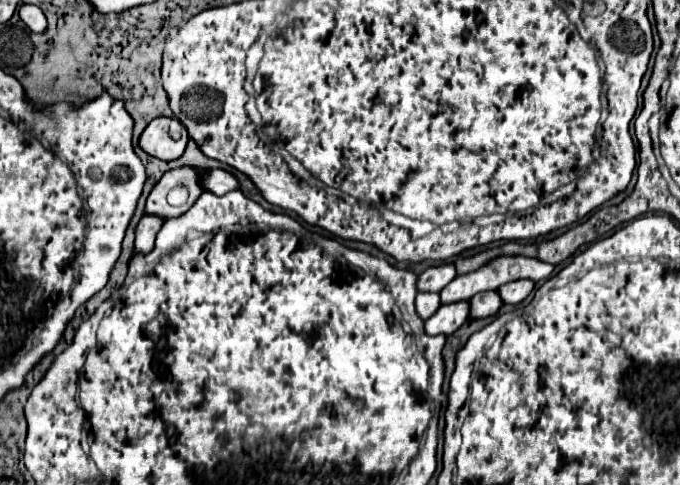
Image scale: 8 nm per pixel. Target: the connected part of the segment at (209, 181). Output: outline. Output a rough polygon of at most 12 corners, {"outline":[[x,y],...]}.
{"outline":[[206,172],[206,190],[224,196],[240,184],[232,172]]}

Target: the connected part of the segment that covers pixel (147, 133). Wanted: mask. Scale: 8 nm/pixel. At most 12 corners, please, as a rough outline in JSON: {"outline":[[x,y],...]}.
{"outline":[[154,118],[140,146],[160,160],[178,160],[188,130],[178,118]]}

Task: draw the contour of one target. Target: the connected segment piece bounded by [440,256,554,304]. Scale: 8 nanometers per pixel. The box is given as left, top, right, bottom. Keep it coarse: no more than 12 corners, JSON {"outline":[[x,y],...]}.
{"outline":[[498,256],[456,276],[442,304],[470,300],[506,282],[550,278],[554,266],[530,256]]}

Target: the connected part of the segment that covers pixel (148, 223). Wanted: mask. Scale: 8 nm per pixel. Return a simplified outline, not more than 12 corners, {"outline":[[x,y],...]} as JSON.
{"outline":[[144,216],[136,228],[136,254],[150,252],[164,218]]}

